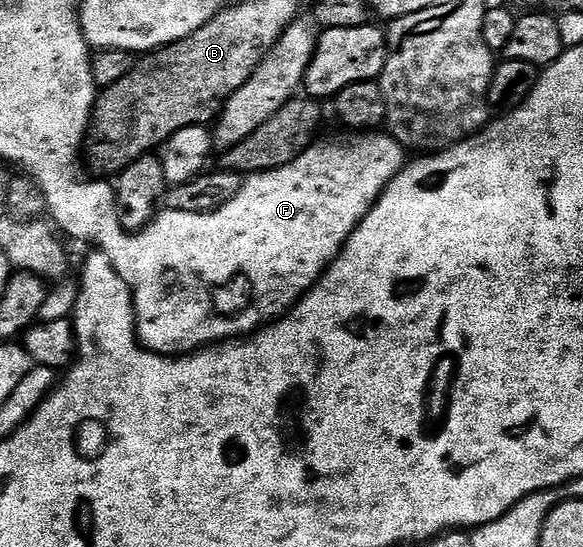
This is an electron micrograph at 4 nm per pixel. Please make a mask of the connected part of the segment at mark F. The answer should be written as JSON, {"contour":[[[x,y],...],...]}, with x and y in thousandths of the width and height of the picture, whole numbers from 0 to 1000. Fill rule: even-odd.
{"contour":[[[642,238],[631,245],[607,247],[604,250],[607,256],[592,256],[587,263],[539,261],[525,271],[520,282],[513,282],[499,296],[492,296],[492,303],[479,303],[456,314],[436,314],[422,320],[410,355],[403,355],[403,362],[396,362],[396,369],[389,369],[381,380],[341,391],[283,380],[271,386],[264,393],[262,404],[237,426],[223,424],[221,419],[208,411],[201,355],[196,338],[187,333],[173,333],[180,336],[154,333],[146,344],[132,344],[132,351],[125,351],[125,380],[98,380],[98,366],[91,366],[91,375],[81,382],[81,388],[89,408],[113,433],[118,430],[125,439],[161,439],[166,444],[161,448],[172,459],[180,461],[184,472],[190,472],[190,486],[197,486],[204,508],[211,508],[211,516],[218,516],[221,532],[228,536],[228,570],[235,576],[235,618],[242,634],[250,636],[256,644],[271,644],[276,651],[314,651],[357,636],[360,629],[377,629],[381,622],[419,618],[439,607],[443,600],[455,598],[470,581],[487,578],[551,510],[551,503],[563,494],[566,483],[585,463],[587,450],[599,441],[599,430],[611,420],[616,406],[623,406],[628,391],[647,375],[648,362],[660,353],[660,342],[672,333],[674,322],[684,318],[684,311],[698,298],[698,274],[693,267],[672,249],[666,245],[652,249],[654,245],[652,239]]]}

